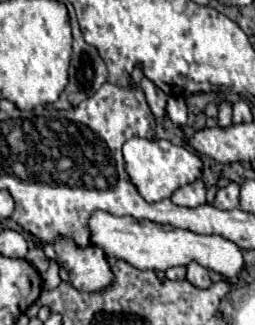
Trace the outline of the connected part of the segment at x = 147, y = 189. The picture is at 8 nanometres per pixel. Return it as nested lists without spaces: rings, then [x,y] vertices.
[[[132,137],[130,141],[124,143],[122,151],[124,151],[124,161],[126,161],[126,171],[132,179],[132,183],[136,185],[140,195],[150,203],[168,199],[168,197],[172,197],[172,193],[176,189],[190,185],[204,177],[202,161],[198,159],[198,155],[188,151],[186,147],[174,145],[170,141],[162,141],[162,139],[148,141],[142,137]]]

